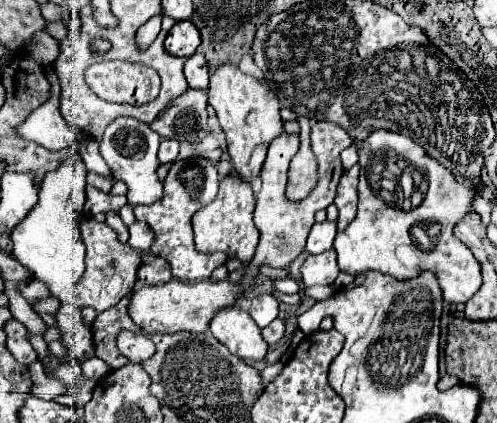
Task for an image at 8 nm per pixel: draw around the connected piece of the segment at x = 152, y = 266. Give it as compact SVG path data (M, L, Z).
M152 252L142 254L142 262L138 268L138 280L142 284L162 284L162 282L168 282L170 278L172 276L170 276L170 268L166 260L162 260L160 256Z

